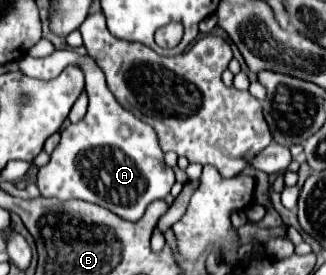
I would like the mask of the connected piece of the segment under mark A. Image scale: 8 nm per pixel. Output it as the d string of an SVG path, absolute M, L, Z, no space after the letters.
M54 51L44 59L34 59L30 55L20 59L20 71L38 79L52 79L66 65L82 65L84 69L86 93L90 99L88 113L80 123L62 131L62 141L54 149L50 163L40 167L36 185L44 197L58 197L60 201L82 199L126 221L138 221L152 201L164 199L170 193L174 171L164 163L164 153L154 129L116 101L106 85L102 69L92 57L82 57L74 51Z

